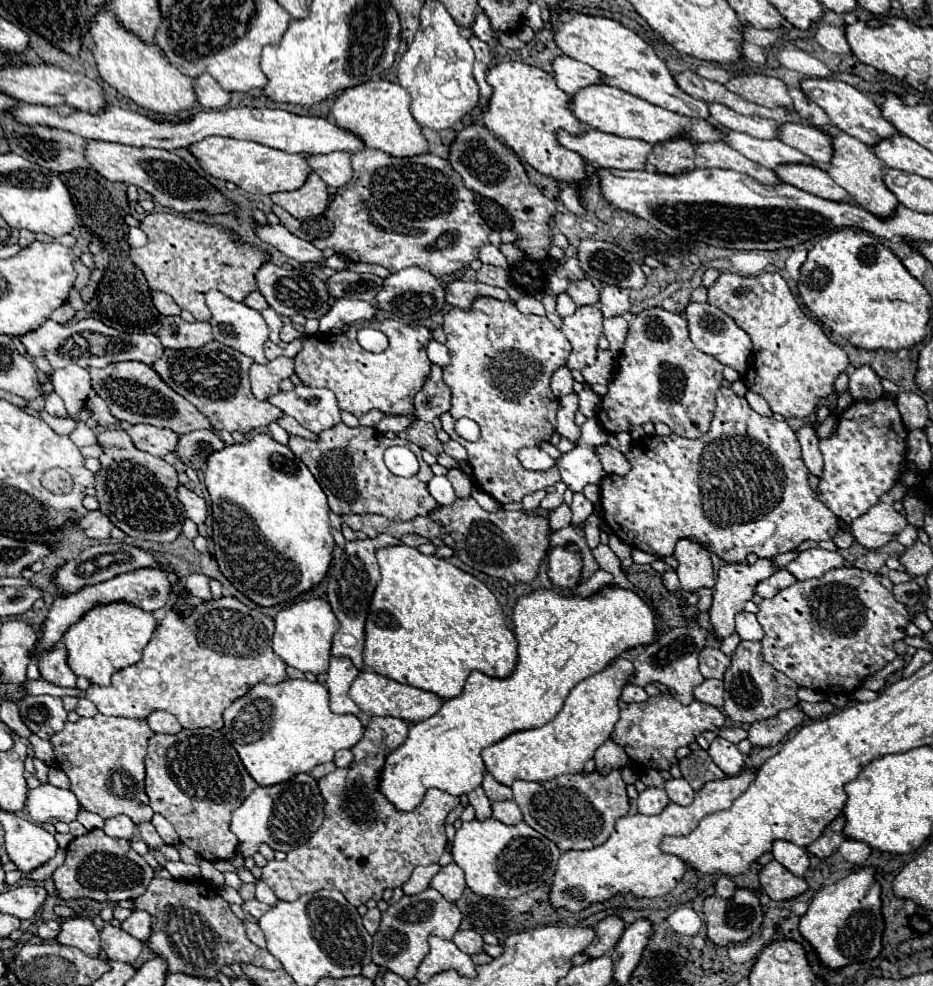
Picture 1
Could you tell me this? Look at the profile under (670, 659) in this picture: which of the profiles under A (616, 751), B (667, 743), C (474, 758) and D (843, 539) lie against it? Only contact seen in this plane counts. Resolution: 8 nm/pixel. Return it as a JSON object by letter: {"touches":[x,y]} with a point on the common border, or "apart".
{"A":"apart","B":{"touches":[676,698]},"C":{"touches":[648,644]},"D":"apart"}

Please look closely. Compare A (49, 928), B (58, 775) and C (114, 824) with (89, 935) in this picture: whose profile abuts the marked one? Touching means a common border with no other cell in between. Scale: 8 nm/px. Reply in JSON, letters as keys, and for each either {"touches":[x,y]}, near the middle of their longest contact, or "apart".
{"A":{"touches":[58,932]},"B":"apart","C":"apart"}

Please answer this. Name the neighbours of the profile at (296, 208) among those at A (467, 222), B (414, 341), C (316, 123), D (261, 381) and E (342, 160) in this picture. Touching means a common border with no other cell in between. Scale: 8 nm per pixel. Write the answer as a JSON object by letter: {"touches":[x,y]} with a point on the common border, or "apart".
{"A":{"touches":[327,206]},"B":"apart","C":"apart","D":"apart","E":{"touches":[320,177]}}

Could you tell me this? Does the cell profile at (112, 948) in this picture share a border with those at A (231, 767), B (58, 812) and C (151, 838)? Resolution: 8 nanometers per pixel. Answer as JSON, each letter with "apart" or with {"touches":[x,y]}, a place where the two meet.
{"A":"apart","B":"apart","C":"apart"}

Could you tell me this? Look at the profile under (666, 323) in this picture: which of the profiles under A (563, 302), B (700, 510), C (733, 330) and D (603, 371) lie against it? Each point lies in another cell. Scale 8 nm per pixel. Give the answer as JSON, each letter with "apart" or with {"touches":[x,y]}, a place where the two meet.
{"A":"apart","B":{"touches":[709,423]},"C":{"touches":[694,344]},"D":{"touches":[614,371]}}

